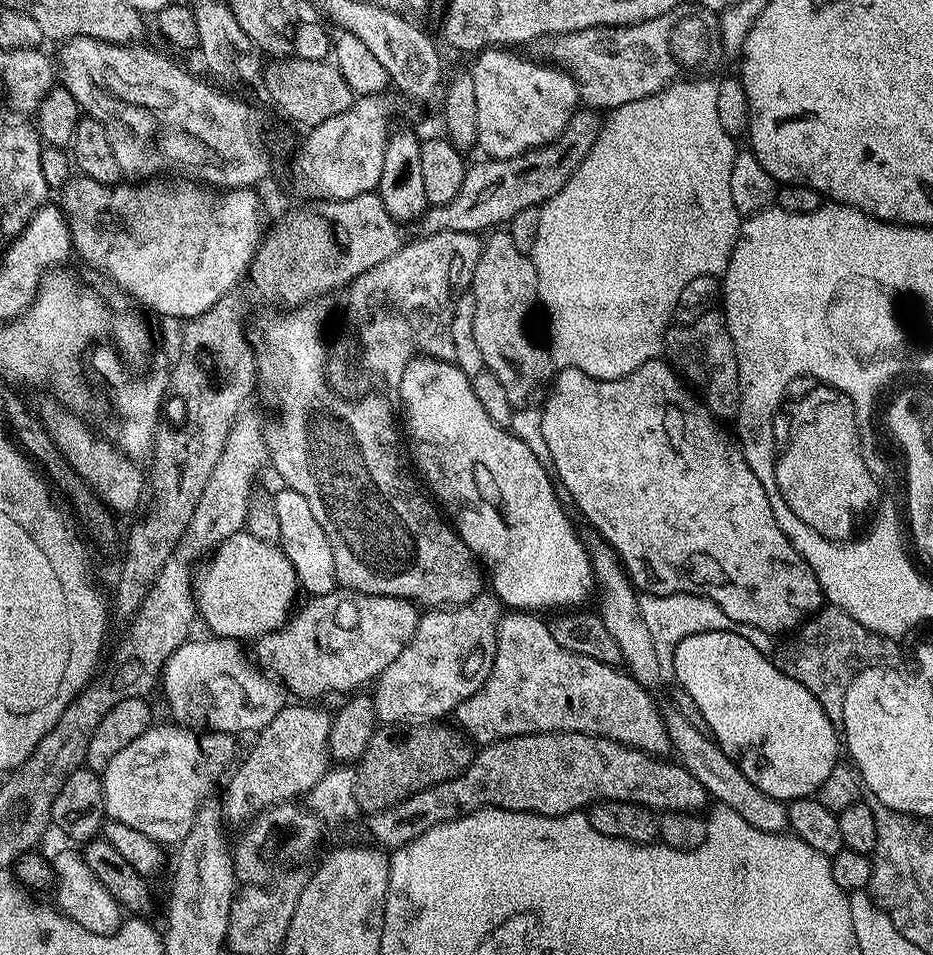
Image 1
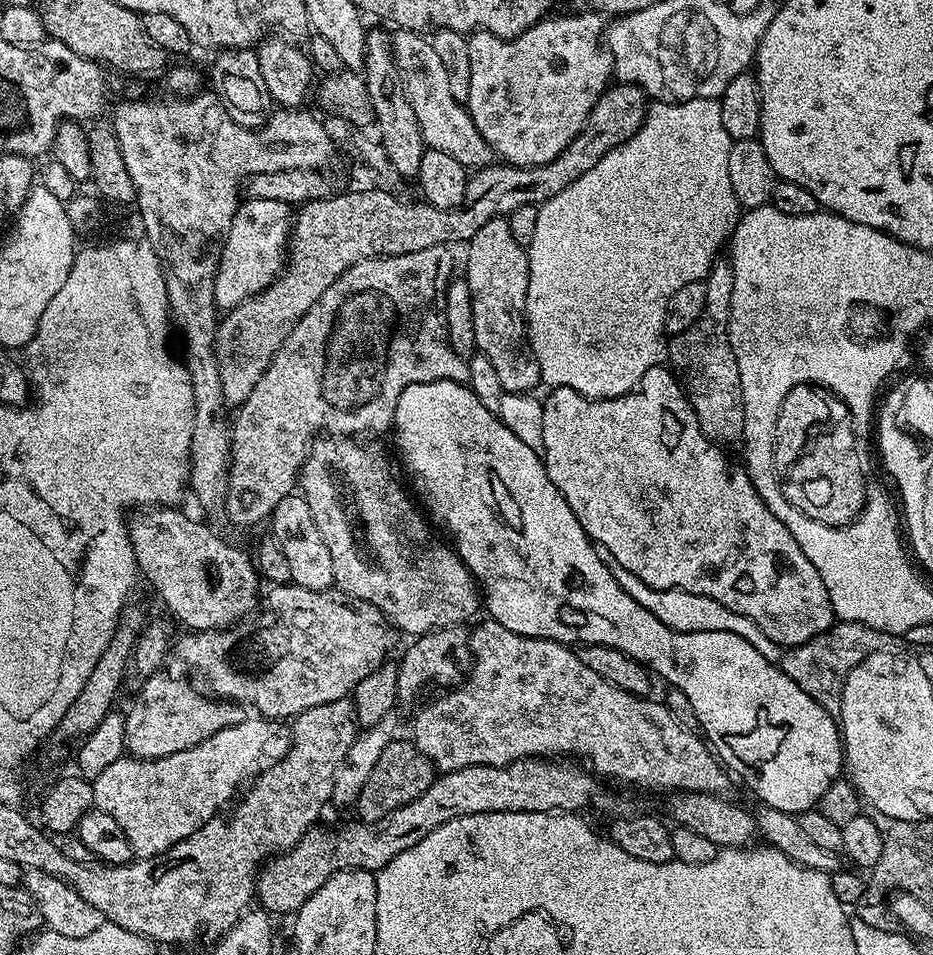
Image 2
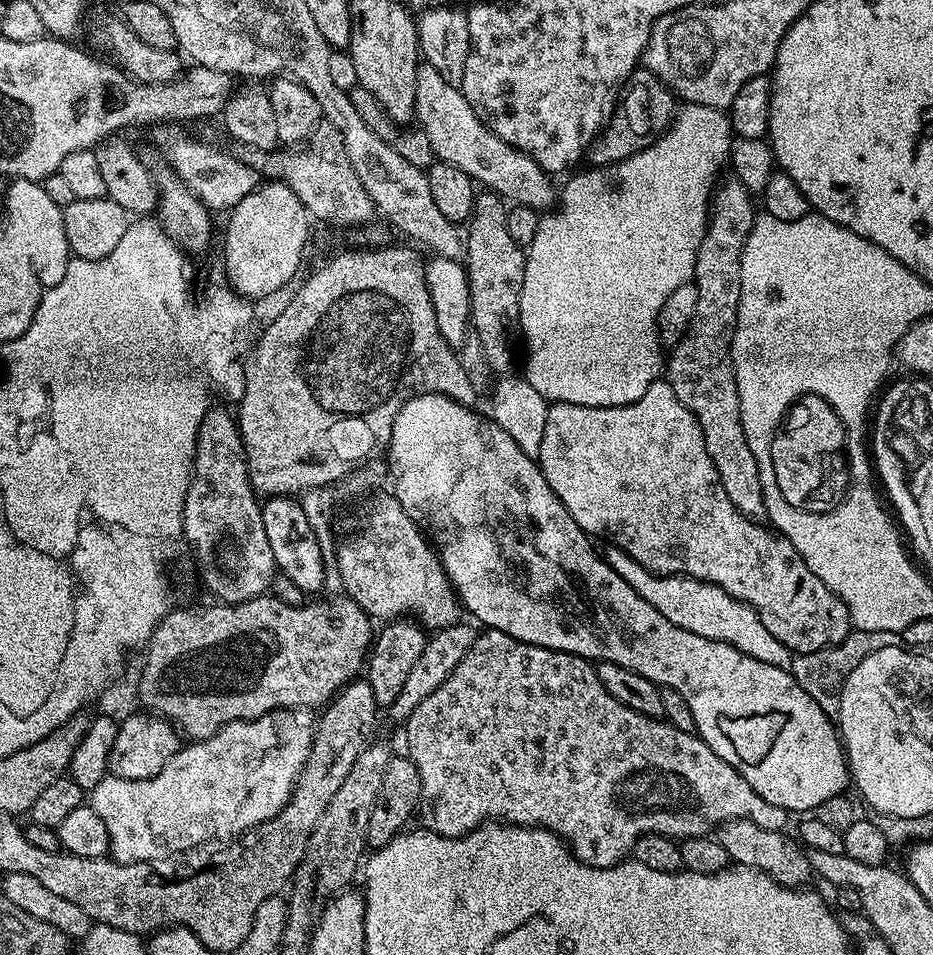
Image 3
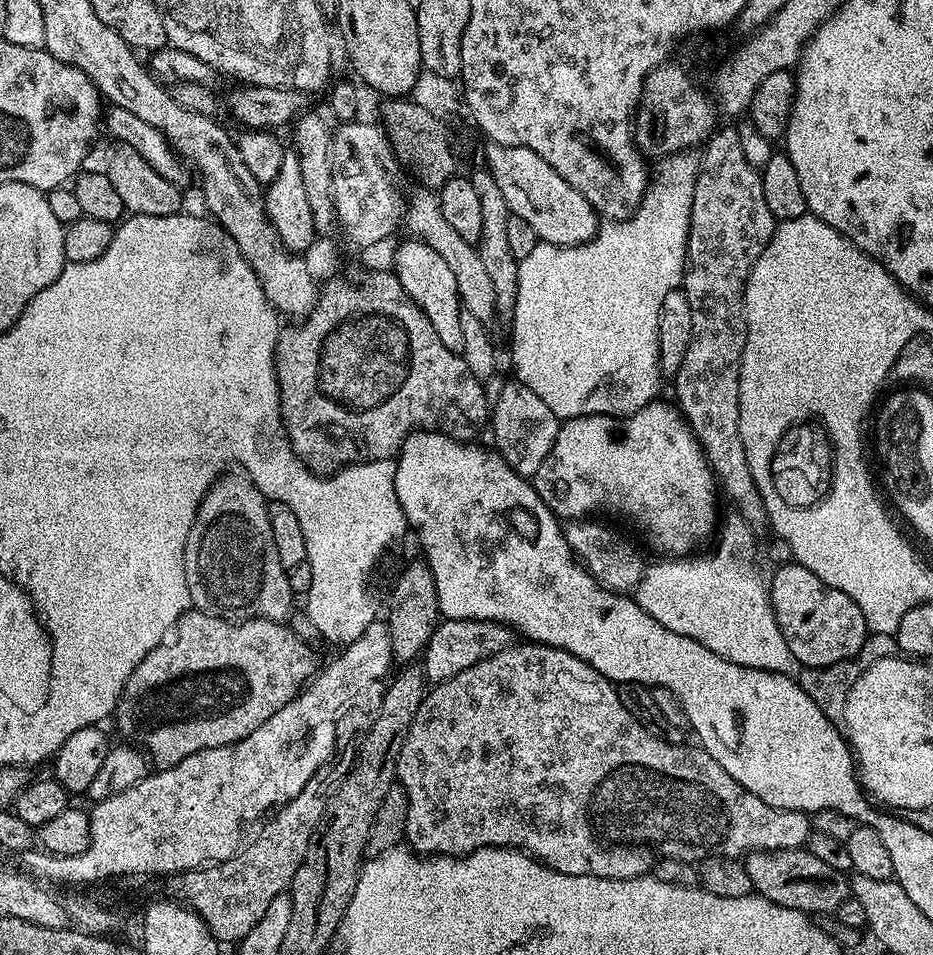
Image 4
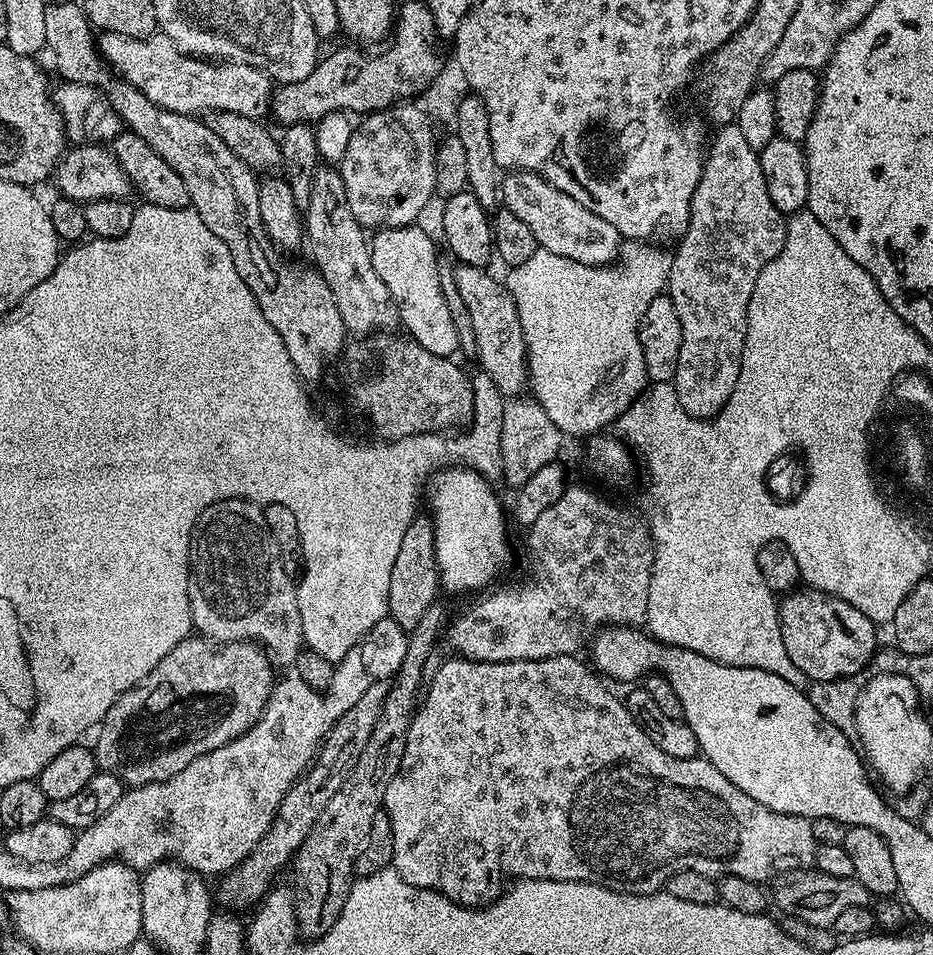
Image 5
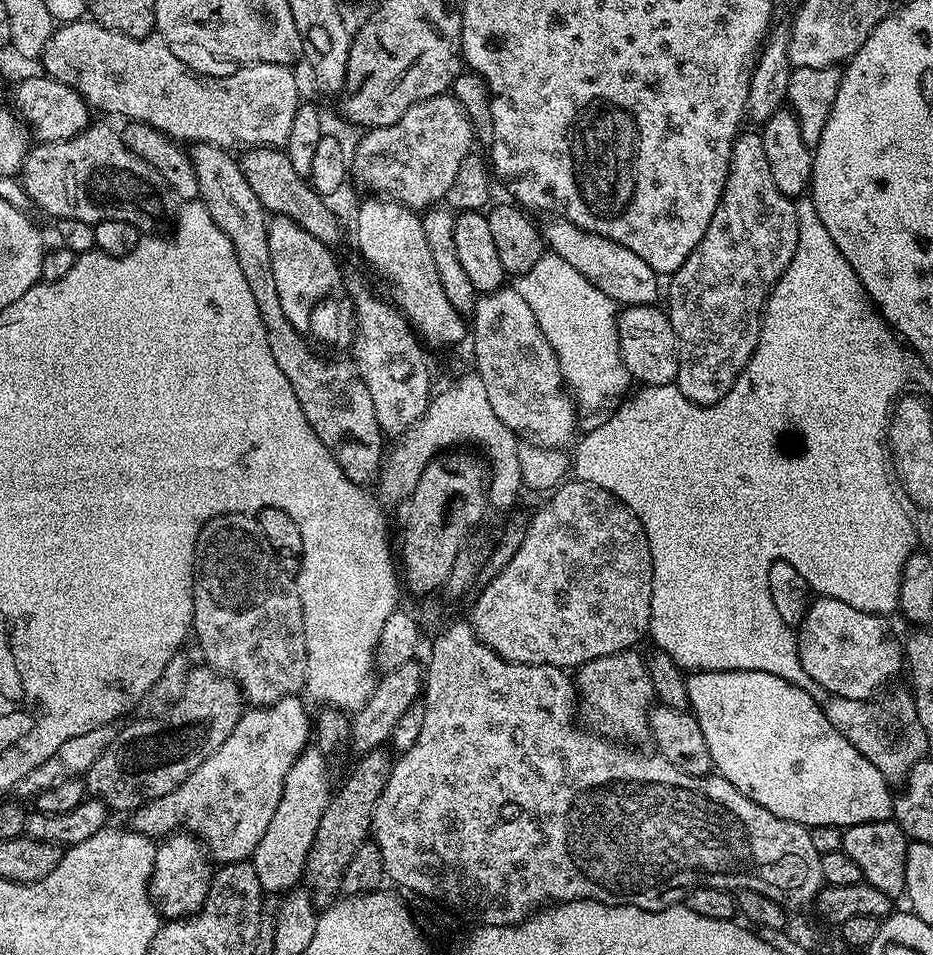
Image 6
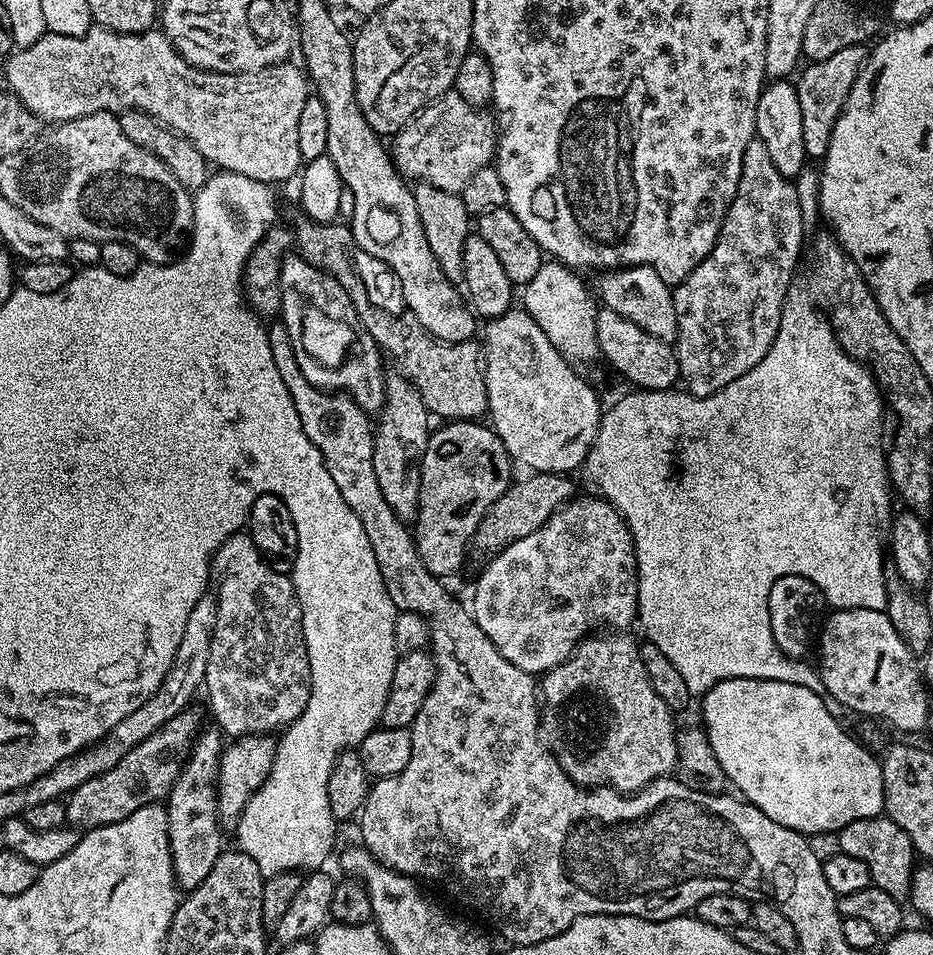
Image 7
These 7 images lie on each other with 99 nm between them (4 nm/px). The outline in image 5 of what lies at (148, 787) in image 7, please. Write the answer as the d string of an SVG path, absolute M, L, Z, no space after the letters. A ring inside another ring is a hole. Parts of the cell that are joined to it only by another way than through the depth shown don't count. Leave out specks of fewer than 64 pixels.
M189 635L188 639L178 642L178 646L174 646L174 650L170 650L154 670L150 670L142 683L123 692L114 706L110 706L95 733L97 769L114 774L128 788L161 784L174 778L174 774L178 774L178 770L186 770L194 758L202 758L202 754L226 746L256 725L264 707L272 699L272 668L274 664L269 653L251 640L217 646L199 635Z

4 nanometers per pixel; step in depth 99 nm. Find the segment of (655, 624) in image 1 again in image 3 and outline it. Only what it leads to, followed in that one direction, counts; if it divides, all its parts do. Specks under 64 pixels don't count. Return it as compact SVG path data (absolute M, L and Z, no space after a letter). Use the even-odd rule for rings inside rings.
M642 567L632 571L636 572L623 573L626 583L638 594L642 594L642 598L646 598L646 602L650 602L650 606L654 606L654 610L662 614L662 618L674 622L674 626L690 630L690 634L702 634L702 638L726 642L750 654L750 658L758 658L758 662L766 662L779 668L789 667L790 656L787 651L772 652L773 645L764 644L766 633L763 628L759 626L744 628L745 605L733 600L730 594L726 594L726 590L713 584L704 584L701 580L694 580L690 576L658 576L655 572L647 572Z

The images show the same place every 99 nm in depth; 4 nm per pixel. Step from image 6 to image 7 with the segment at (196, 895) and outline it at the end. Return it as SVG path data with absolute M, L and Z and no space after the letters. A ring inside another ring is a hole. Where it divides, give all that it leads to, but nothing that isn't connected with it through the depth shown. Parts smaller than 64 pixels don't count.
M204 730L197 735L192 753L166 797L172 865L177 885L184 890L202 886L202 881L208 877L210 870L214 870L214 862L218 862L226 848L220 837L220 812L216 809L216 775L220 769L222 736L219 731L211 731Z

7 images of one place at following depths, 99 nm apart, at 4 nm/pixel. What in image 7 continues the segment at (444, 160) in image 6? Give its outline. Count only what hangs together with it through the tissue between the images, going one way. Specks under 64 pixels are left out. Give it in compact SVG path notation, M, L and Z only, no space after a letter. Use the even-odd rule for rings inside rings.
M454 90L425 106L390 144L392 162L408 182L433 184L447 192L460 193L474 170L489 167L496 154L498 120L491 111L476 108Z

